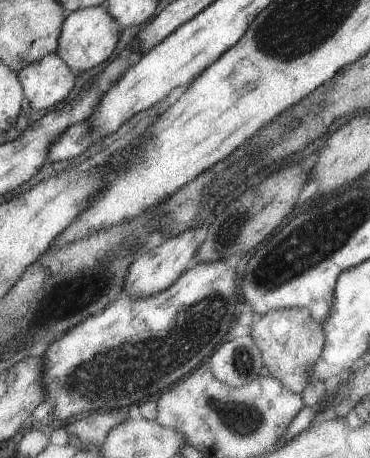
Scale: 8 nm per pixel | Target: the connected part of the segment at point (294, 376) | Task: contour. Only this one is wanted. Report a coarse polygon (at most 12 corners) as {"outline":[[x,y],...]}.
{"outline":[[306,308],[268,310],[248,336],[284,388],[302,393],[324,348]]}

